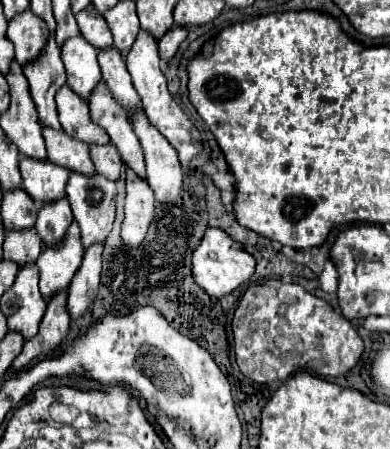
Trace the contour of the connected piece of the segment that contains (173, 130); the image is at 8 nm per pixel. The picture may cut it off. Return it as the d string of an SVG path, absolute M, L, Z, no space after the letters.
M140 32L126 60L128 60L126 62L128 64L128 72L132 74L132 84L134 84L136 92L140 94L140 98L142 98L146 118L176 148L178 158L180 158L180 164L182 164L184 172L190 176L192 174L192 160L202 152L202 138L200 138L200 132L196 130L196 126L186 118L186 114L180 110L180 106L176 104L176 100L168 92L166 76L164 76L164 72L160 68L156 40L154 38L148 38L148 34Z

